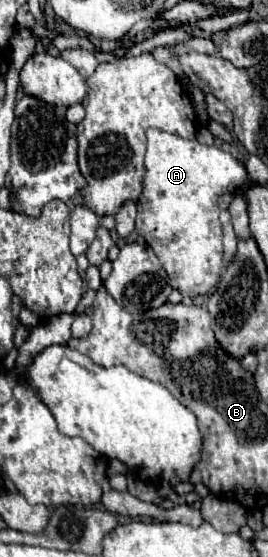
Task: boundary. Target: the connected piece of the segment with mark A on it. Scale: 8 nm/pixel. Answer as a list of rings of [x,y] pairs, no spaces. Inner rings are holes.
[[[150,129],[146,135],[146,173],[142,179],[142,195],[136,201],[136,233],[154,249],[170,275],[172,287],[180,293],[182,281],[220,281],[224,259],[218,197],[228,191],[238,191],[238,187],[246,183],[248,173],[244,163],[228,151],[216,145],[202,145],[196,139],[190,141],[158,129]]]

